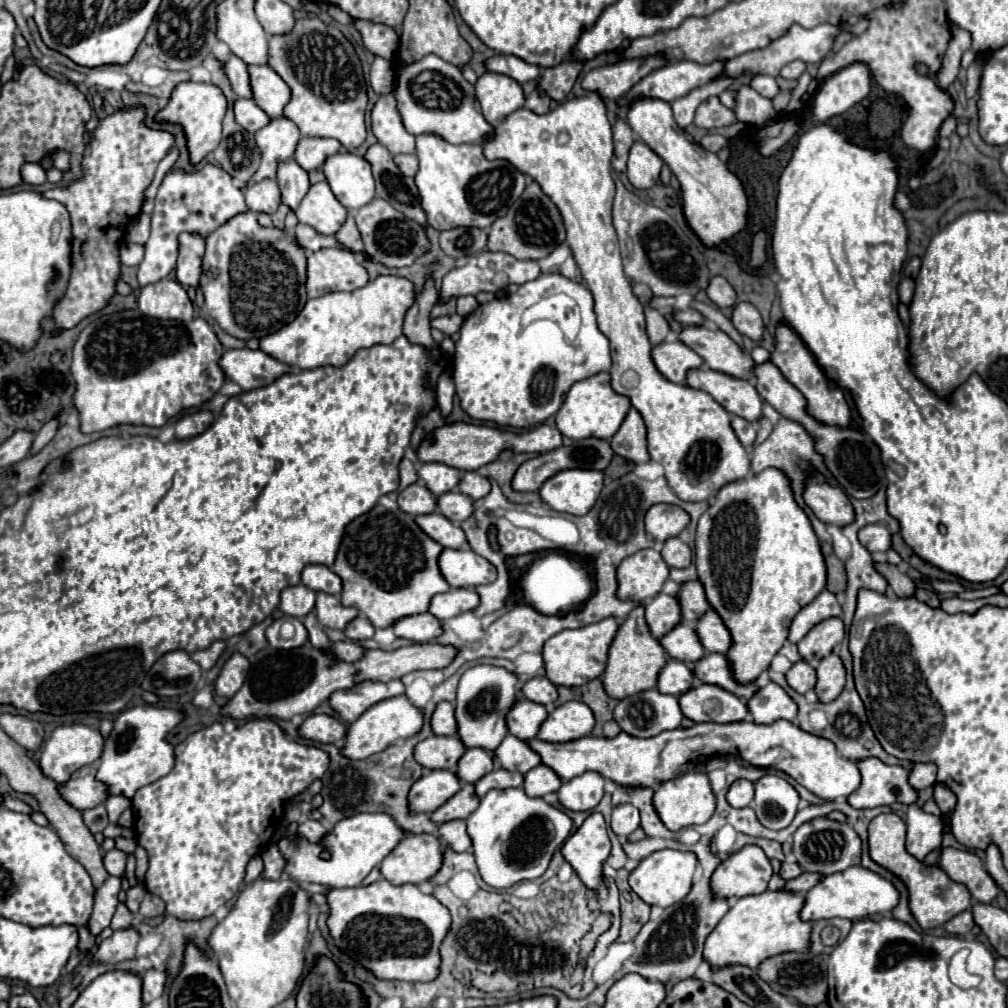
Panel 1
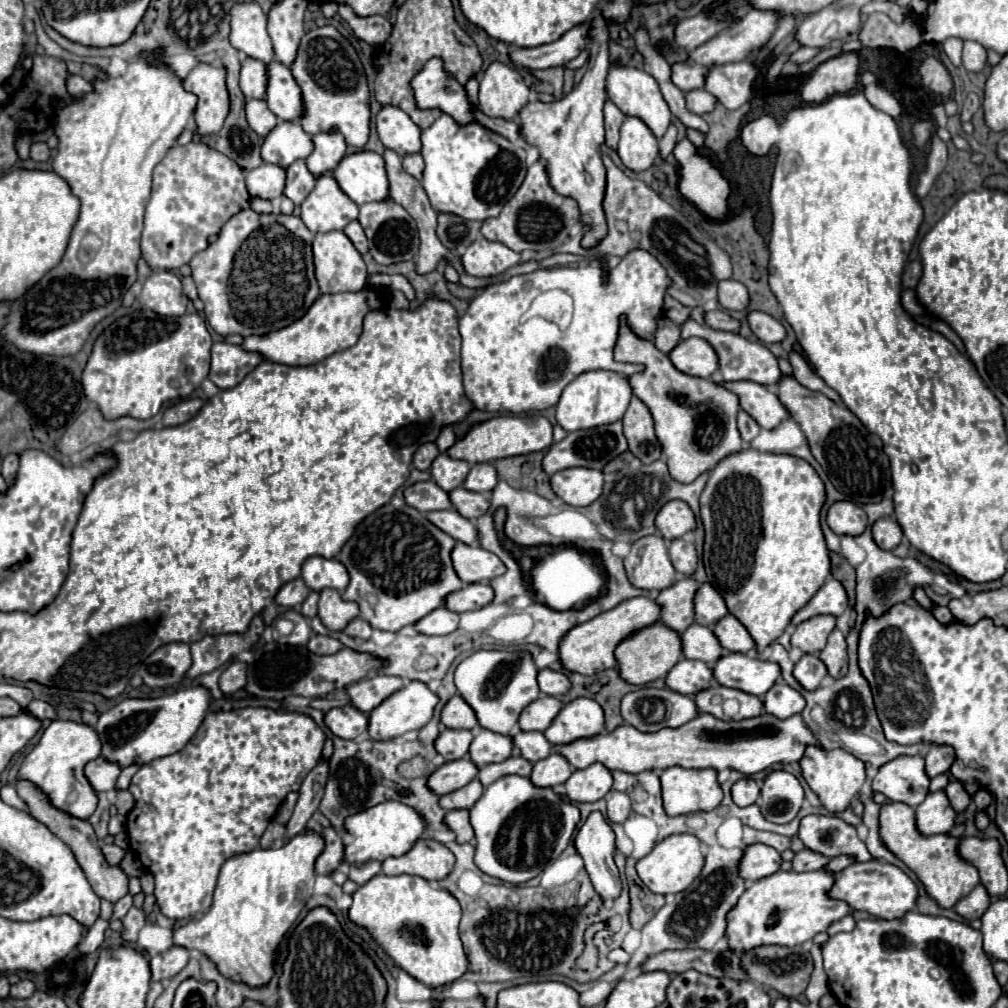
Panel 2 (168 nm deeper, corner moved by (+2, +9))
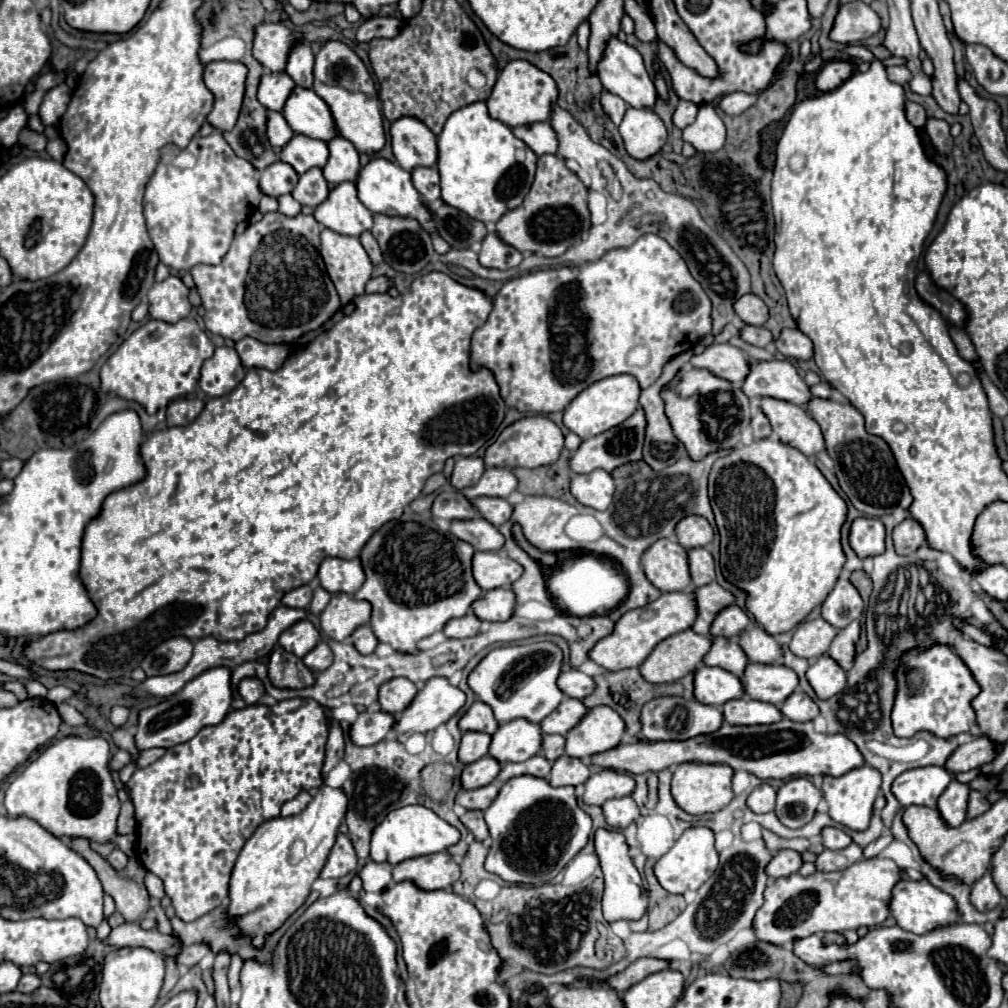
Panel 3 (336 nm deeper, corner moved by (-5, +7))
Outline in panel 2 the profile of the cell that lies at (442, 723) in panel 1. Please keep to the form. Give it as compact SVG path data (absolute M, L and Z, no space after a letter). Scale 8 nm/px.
M455 694L441 710L441 724L445 728L467 728L473 730L477 726L475 712L467 706L467 702Z

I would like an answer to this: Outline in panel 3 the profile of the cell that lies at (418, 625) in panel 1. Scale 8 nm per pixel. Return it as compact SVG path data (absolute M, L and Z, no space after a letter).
M466 614L462 618L454 618L444 626L444 634L448 638L472 638L480 632L480 618L476 614Z

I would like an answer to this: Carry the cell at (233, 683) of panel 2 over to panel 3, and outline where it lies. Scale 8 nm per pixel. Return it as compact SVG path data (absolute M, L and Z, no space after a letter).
M244 678L238 686L238 692L248 704L256 704L266 694L264 684L258 678Z

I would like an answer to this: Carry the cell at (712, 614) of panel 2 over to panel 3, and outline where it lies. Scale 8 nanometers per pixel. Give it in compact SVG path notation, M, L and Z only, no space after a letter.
M728 606L726 610L722 610L716 616L710 632L712 632L714 638L718 638L718 636L738 638L748 626L750 626L748 614L742 608L738 608L738 606Z

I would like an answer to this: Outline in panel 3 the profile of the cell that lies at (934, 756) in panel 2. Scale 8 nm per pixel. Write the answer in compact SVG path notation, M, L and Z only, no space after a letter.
M986 736L970 742L970 744L962 744L946 762L946 768L950 772L968 772L972 768L978 768L982 764L992 762L1000 750L1004 748L1004 744L994 742Z

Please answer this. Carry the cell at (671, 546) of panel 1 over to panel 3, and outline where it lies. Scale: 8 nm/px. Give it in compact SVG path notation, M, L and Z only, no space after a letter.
M694 548L688 550L690 554L690 574L692 582L696 588L706 586L716 580L716 568L714 568L714 558L706 548Z

